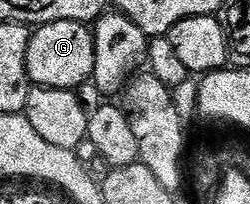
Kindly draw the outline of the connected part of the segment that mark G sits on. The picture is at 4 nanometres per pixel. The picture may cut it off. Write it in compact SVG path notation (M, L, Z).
M49 22L32 31L27 51L27 79L36 88L79 90L94 74L94 31L81 22Z

